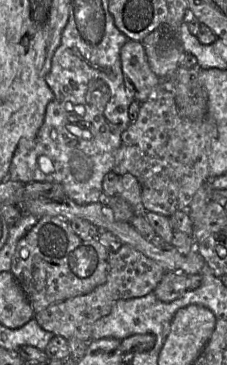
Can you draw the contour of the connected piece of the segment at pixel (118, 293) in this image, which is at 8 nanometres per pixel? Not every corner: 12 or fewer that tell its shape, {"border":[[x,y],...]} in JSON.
{"border":[[128,244],[106,281],[34,314],[45,331],[92,341],[119,300],[154,291],[164,269]]}

